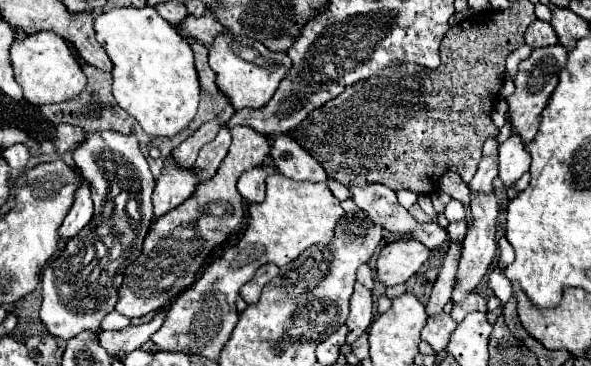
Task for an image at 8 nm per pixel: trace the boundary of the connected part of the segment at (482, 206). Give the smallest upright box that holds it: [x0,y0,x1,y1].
[451,194,497,304]

